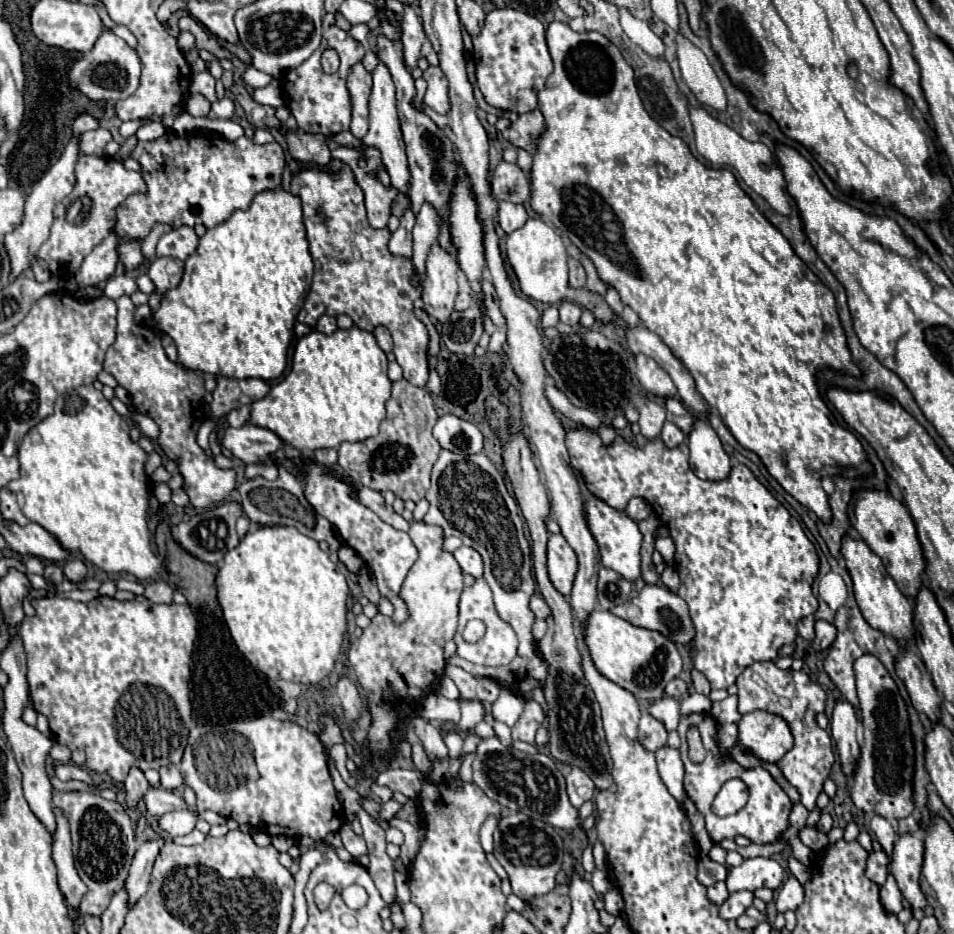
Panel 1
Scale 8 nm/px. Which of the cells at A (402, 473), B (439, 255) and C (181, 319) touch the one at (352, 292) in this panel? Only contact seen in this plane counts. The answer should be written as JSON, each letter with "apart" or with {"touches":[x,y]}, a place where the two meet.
{"A":{"touches":[413,383]},"B":{"touches":[423,285]},"C":{"touches":[308,249]}}

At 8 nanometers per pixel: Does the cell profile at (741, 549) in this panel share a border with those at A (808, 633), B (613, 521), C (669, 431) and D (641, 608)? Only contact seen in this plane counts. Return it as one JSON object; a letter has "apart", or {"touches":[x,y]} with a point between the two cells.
{"A":{"touches":[799,621]},"B":{"touches":[606,502]},"C":{"touches":[668,446]},"D":{"touches":[690,617]}}

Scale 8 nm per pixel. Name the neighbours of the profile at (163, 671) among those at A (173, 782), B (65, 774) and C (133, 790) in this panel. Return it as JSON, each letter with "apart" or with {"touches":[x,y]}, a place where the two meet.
{"A":{"touches":[167,764]},"B":{"touches":[88,770]},"C":{"touches":[130,768]}}

